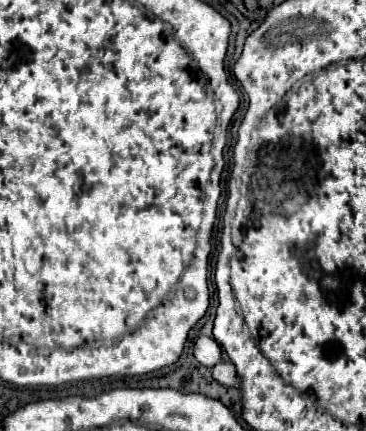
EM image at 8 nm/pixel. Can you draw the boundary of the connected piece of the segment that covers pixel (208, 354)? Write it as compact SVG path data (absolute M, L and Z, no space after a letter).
M198 337L194 345L194 357L204 365L204 367L214 367L222 361L222 349L212 337Z

